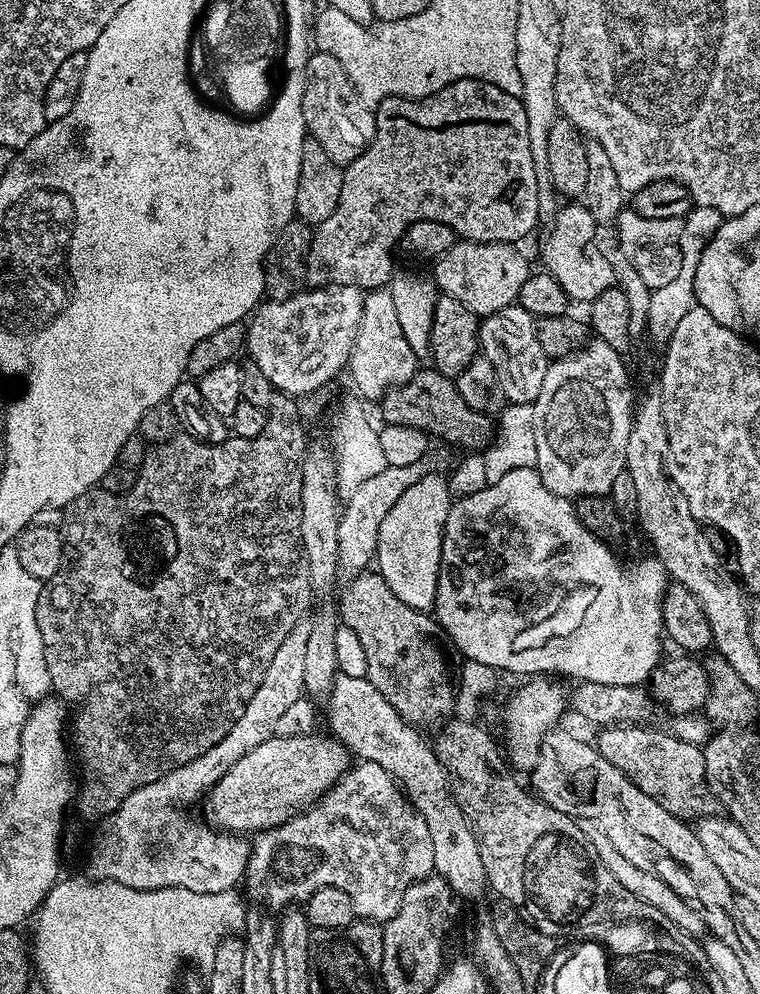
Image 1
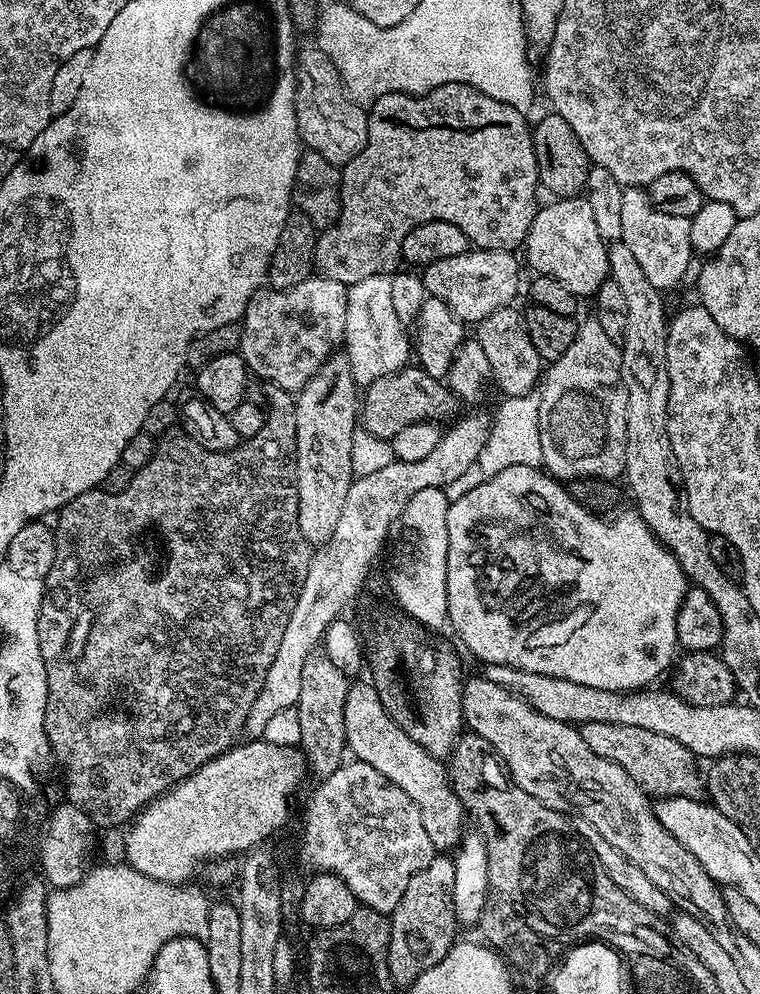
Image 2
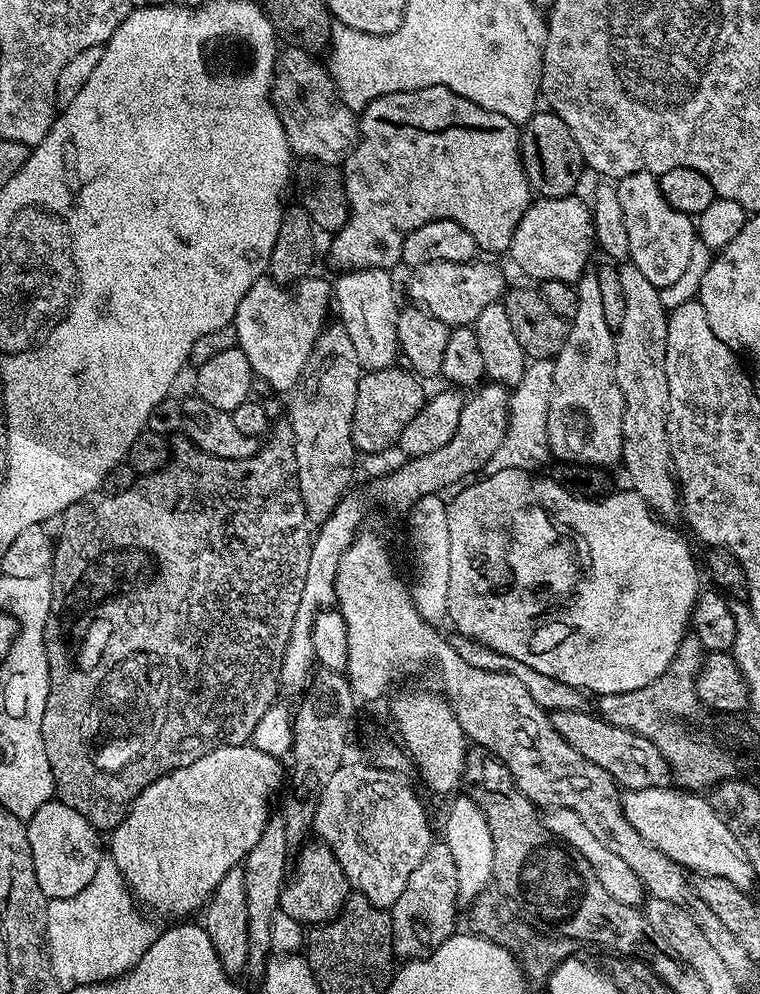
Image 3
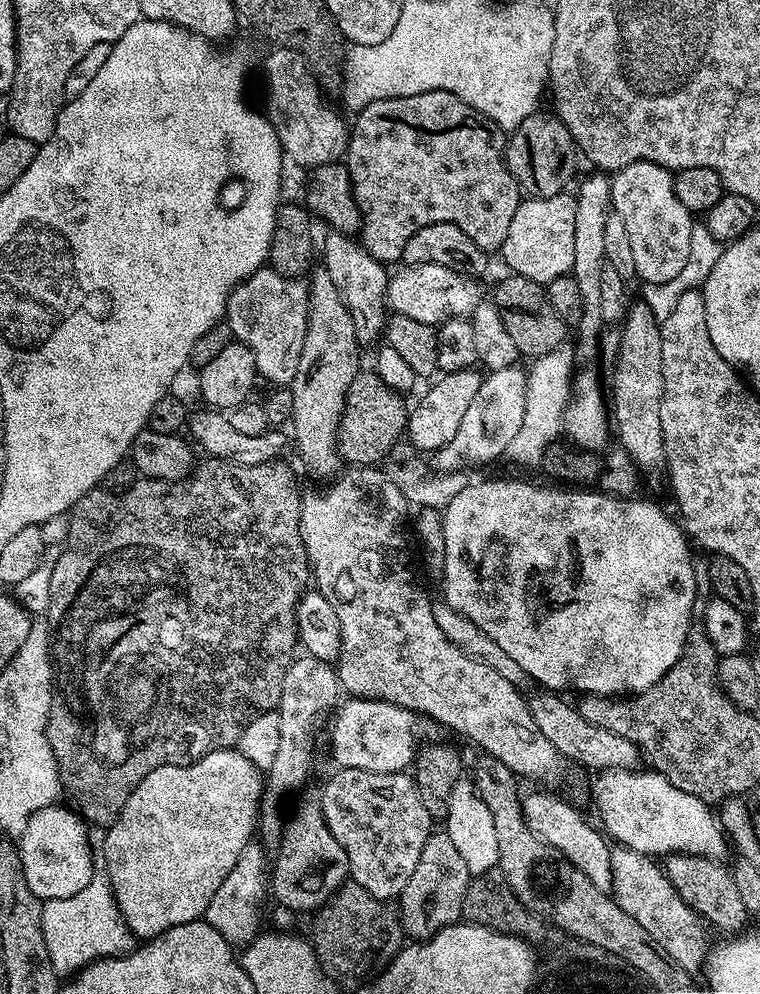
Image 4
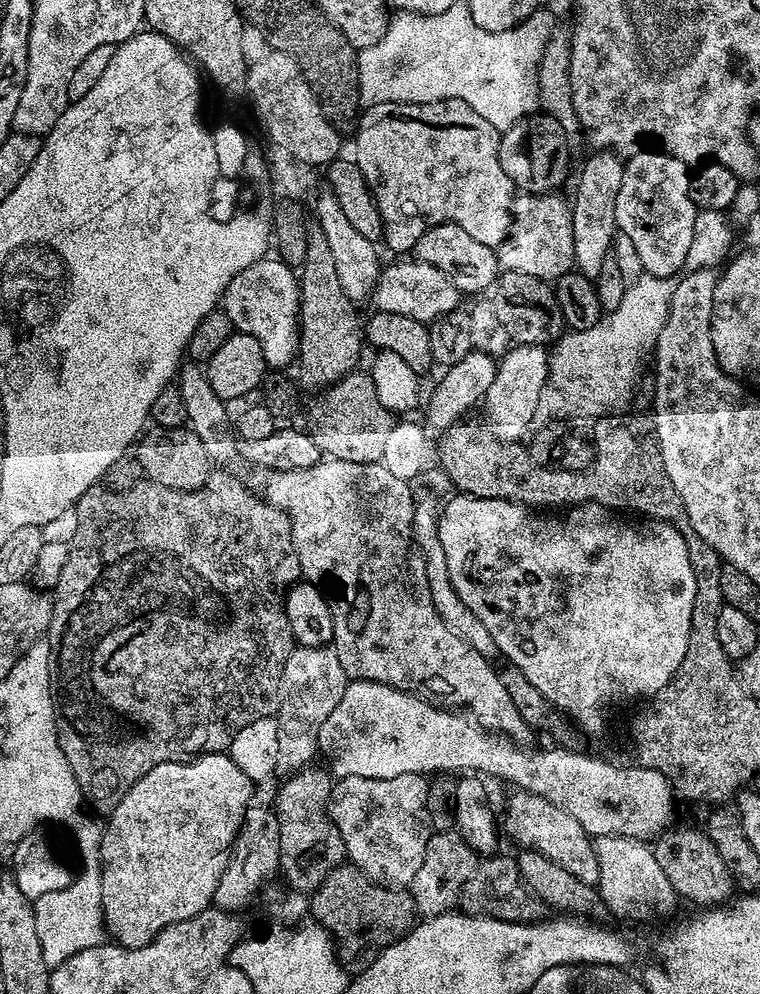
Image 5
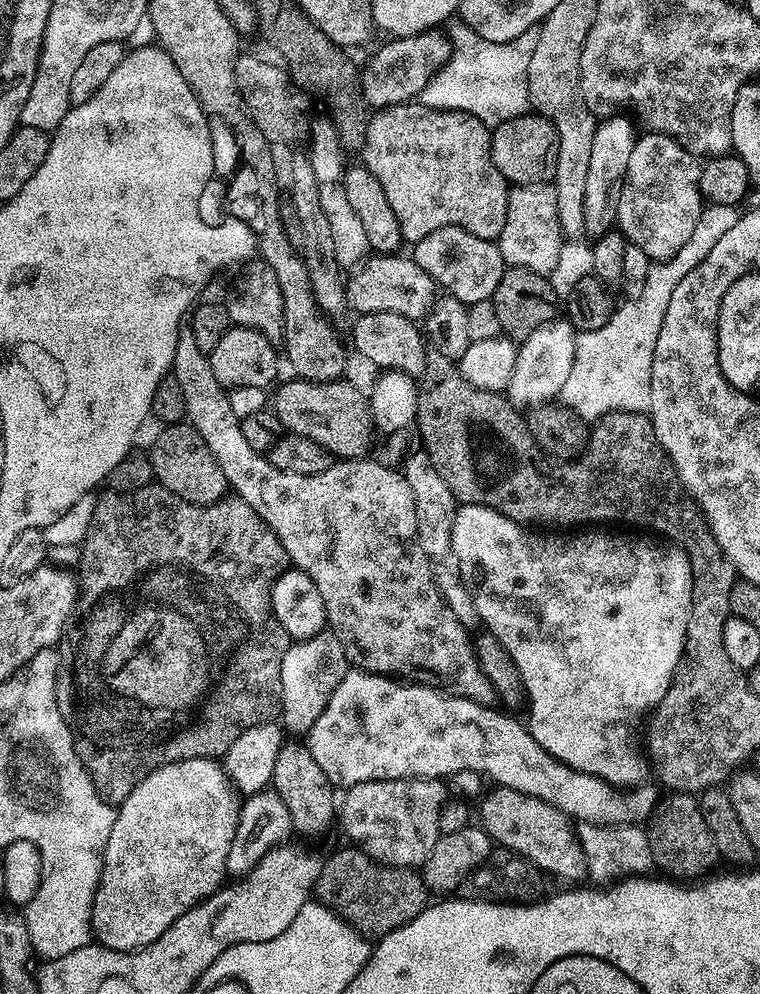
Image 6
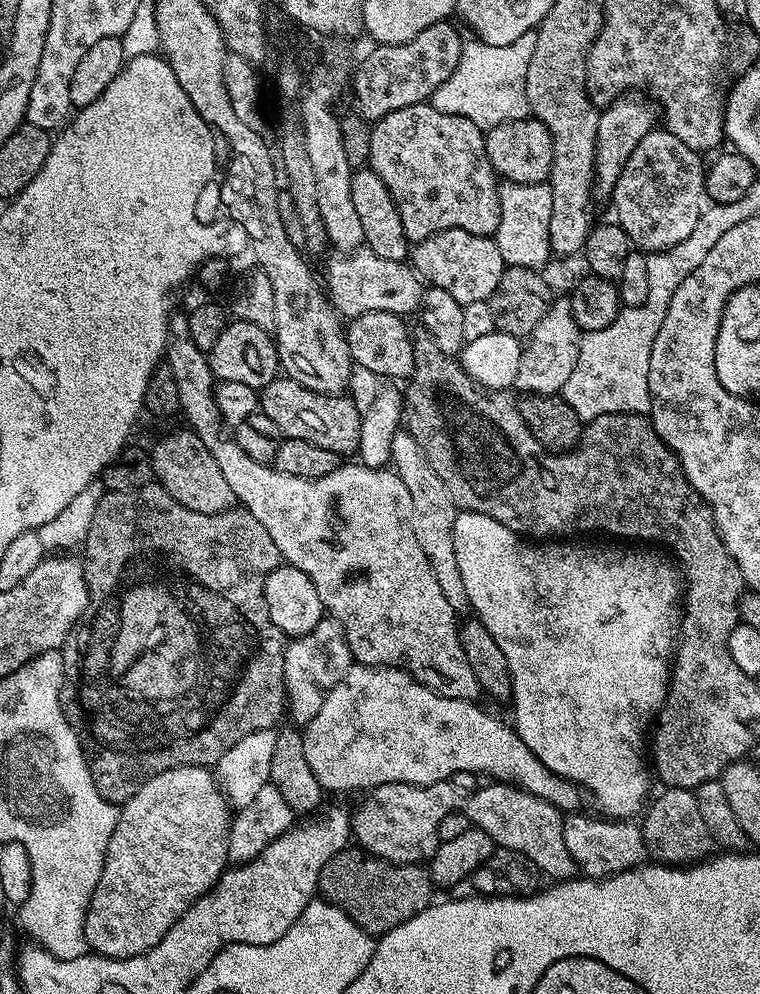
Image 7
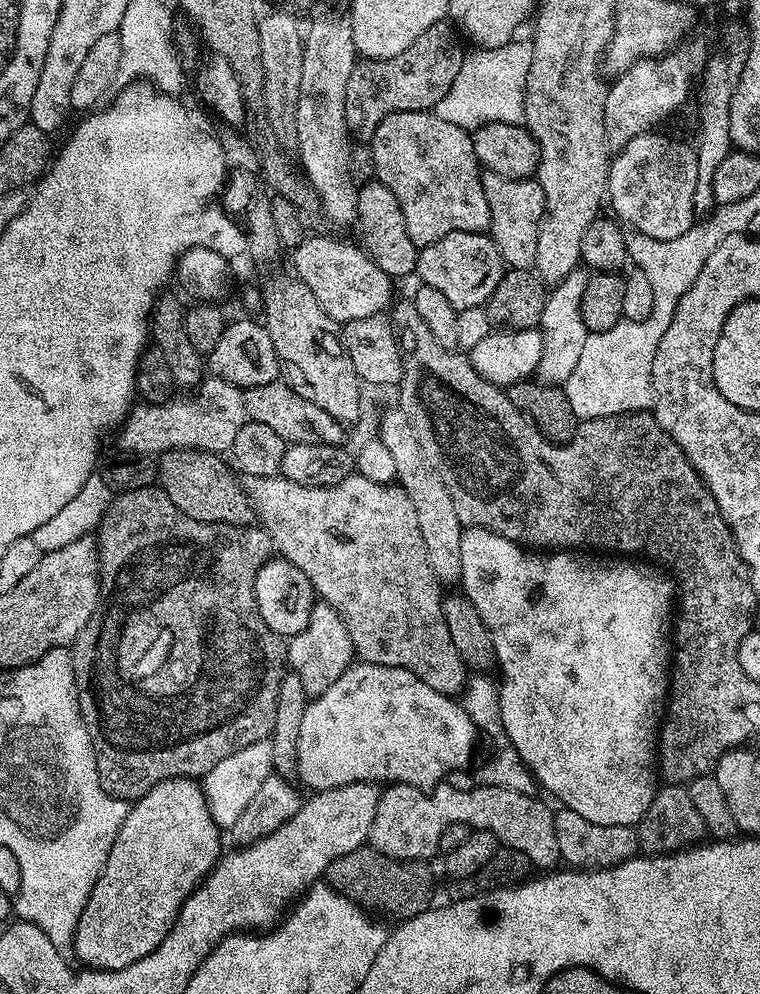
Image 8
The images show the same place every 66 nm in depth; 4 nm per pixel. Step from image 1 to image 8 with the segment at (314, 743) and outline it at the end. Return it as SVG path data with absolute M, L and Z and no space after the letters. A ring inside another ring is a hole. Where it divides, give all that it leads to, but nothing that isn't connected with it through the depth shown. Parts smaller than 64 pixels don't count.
M174 779L166 782L158 782L158 786L154 786L145 796L141 796L129 807L126 818L122 822L122 826L118 830L118 834L114 838L114 846L110 850L110 854L106 858L106 866L103 874L98 878L98 882L94 886L94 890L90 894L90 898L86 902L86 906L82 910L82 914L78 918L78 926L76 927L76 936L72 939L71 947L76 948L76 956L81 960L85 969L91 970L97 968L103 972L110 970L122 970L126 966L130 966L134 962L138 962L138 958L146 958L146 954L150 954L159 946L166 938L166 934L174 926L174 922L180 916L182 906L186 902L186 898L194 889L200 885L205 878L208 877L212 867L216 865L217 860L222 855L222 847L220 848L220 836L222 830L213 822L207 804L204 798L203 787L195 779L186 780Z

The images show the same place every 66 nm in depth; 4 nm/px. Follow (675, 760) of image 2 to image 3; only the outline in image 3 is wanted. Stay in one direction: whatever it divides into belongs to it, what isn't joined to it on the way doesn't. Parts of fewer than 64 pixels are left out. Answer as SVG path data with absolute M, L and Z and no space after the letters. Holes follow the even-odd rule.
M586 710L556 711L551 713L549 720L560 737L565 738L584 758L606 770L625 791L666 788L673 783L672 769L650 738L612 726L599 715L588 713Z

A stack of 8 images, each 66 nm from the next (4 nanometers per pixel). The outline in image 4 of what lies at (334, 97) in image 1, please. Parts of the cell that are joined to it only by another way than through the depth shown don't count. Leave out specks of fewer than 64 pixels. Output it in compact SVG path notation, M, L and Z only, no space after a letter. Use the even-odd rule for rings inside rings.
M279 50L266 59L263 64L264 80L272 89L270 123L280 139L280 146L285 157L296 164L301 164L304 170L311 170L323 164L337 163L348 151L349 125L327 104L325 93L322 91L317 79L306 67L304 59L294 50Z

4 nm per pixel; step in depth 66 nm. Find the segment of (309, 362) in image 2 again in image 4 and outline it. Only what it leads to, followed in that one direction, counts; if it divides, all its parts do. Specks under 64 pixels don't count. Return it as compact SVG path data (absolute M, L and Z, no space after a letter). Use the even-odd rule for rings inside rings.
M265 266L259 268L247 280L244 280L228 295L226 323L230 326L233 337L239 343L246 344L254 354L257 373L272 384L288 386L292 383L298 360L302 353L302 344L306 339L308 314L308 287L303 279L283 276Z

